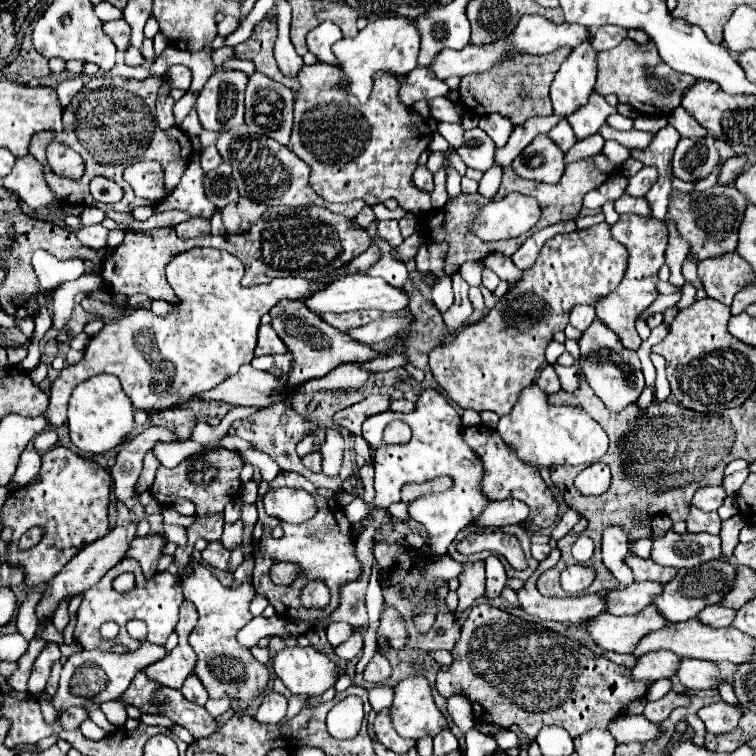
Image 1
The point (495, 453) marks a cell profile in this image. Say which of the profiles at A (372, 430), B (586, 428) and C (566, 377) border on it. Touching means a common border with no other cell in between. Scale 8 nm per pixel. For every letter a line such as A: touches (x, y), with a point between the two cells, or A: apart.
A: touches (480, 461)
B: touches (513, 451)
C: apart

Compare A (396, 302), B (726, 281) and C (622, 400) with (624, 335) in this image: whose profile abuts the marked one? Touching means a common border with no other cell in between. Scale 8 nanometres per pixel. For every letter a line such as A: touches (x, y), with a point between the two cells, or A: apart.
A: apart
B: apart
C: touches (616, 335)

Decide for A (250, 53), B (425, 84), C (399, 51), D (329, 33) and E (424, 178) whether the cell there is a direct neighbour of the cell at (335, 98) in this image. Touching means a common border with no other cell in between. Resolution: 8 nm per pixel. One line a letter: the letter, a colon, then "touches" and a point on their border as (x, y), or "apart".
A: touches (298, 84)
B: touches (400, 100)
C: touches (372, 86)
D: touches (328, 63)
E: touches (416, 185)

